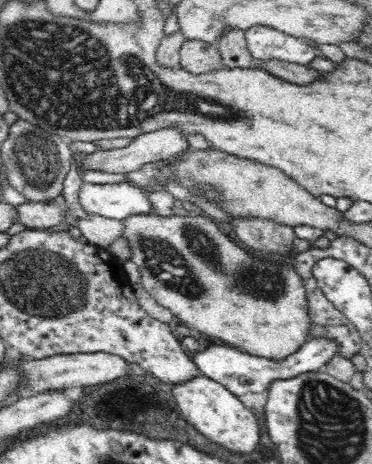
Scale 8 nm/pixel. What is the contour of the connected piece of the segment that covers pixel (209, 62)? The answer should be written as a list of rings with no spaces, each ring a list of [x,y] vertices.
[[[187,40],[180,51],[183,70],[201,75],[225,67],[220,51],[215,43],[201,40]]]

